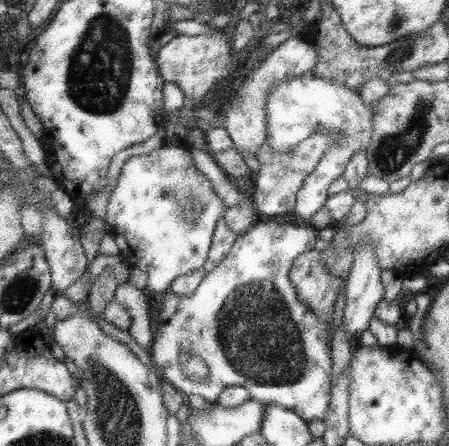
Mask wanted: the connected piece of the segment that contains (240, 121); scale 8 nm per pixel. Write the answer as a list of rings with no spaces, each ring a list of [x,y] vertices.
[[[300,34],[289,36],[242,83],[243,89],[237,93],[237,99],[232,100],[229,110],[223,116],[223,127],[228,131],[233,147],[239,152],[239,155],[242,155],[242,158],[243,151],[246,151],[246,154],[254,154],[256,157],[256,151],[266,139],[265,100],[267,100],[267,94],[278,83],[312,70],[316,59],[317,50],[314,49],[311,42],[306,41]]]

